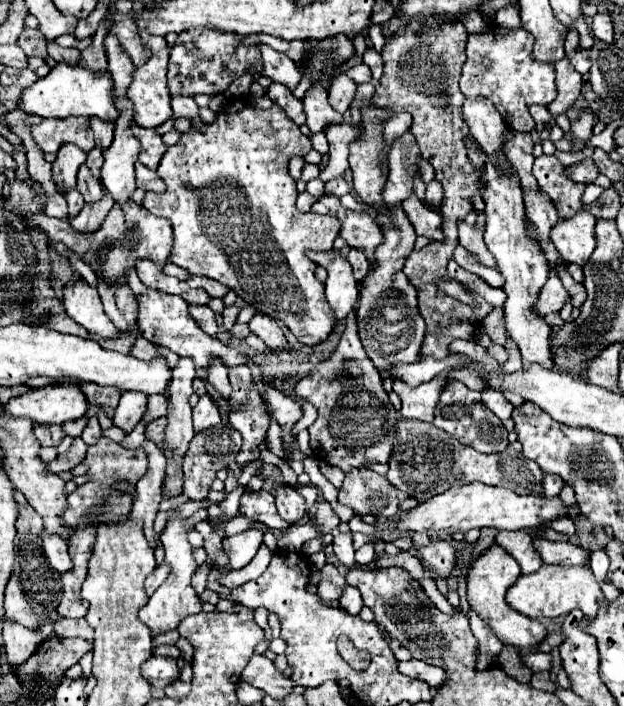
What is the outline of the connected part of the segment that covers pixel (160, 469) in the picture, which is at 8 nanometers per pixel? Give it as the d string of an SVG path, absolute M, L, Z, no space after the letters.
M145 441L143 449L149 455L149 471L135 485L137 499L133 503L129 517L131 519L143 519L143 531L145 531L147 543L155 549L159 535L153 529L153 521L155 521L155 515L159 509L159 501L163 497L161 487L163 487L163 477L165 477L165 455L151 441Z

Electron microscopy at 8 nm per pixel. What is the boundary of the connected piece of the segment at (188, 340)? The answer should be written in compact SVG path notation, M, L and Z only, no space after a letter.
M145 289L137 297L137 327L141 329L143 337L147 341L153 341L155 345L163 345L169 351L177 353L179 357L191 357L197 367L197 377L205 379L205 363L209 361L209 355L221 355L225 359L225 365L241 365L245 363L245 355L239 349L231 349L223 345L219 339L205 335L193 317L187 311L187 301L181 299L179 295L169 295L165 291L155 291L155 289Z

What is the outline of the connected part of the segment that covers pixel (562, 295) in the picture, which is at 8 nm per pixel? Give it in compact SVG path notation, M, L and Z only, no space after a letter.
M549 277L537 295L537 301L533 305L533 313L537 317L545 317L551 311L561 311L563 303L567 299L569 299L569 293L565 291L559 277Z

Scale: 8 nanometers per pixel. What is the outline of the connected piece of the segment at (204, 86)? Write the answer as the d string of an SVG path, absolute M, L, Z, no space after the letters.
M197 29L179 33L169 55L169 93L171 97L195 97L197 93L223 93L233 79L237 79L245 69L261 73L261 53L257 45L249 49L241 45L241 35L221 33L213 29Z

